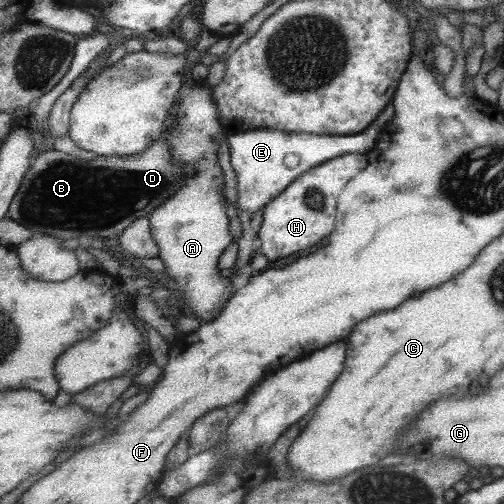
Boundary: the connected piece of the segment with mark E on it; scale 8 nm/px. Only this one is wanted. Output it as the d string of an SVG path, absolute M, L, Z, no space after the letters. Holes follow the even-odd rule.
M387 106L379 118L371 122L361 133L343 136L321 136L321 134L295 134L295 132L277 132L277 130L246 130L238 133L227 134L230 164L237 179L237 204L241 210L255 212L265 202L269 202L273 196L277 196L295 178L305 173L306 170L321 165L343 154L365 154L371 150L377 142L377 134L383 132L383 128L394 117L394 106ZM293 154L297 158L297 164L288 168L284 163L285 156Z

